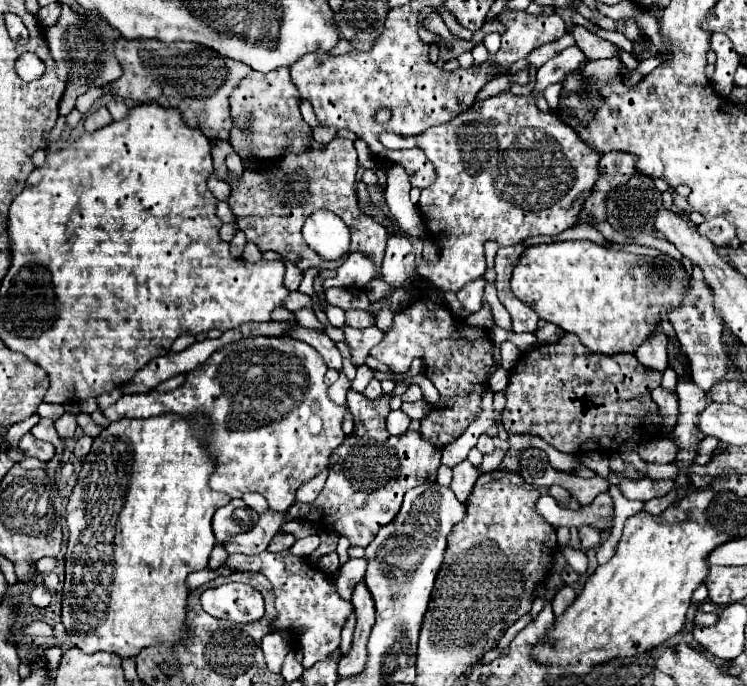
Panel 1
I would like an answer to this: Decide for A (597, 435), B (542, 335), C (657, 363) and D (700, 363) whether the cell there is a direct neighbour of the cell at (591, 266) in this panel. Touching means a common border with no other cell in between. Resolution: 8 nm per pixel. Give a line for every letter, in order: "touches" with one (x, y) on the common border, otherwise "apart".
A: touches (593, 351)
B: touches (557, 326)
C: touches (646, 340)
D: touches (683, 297)

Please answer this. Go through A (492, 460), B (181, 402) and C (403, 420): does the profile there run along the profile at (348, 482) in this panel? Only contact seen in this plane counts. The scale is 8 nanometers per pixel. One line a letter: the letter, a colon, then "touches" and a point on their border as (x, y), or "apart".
A: apart
B: touches (332, 450)
C: touches (388, 430)

